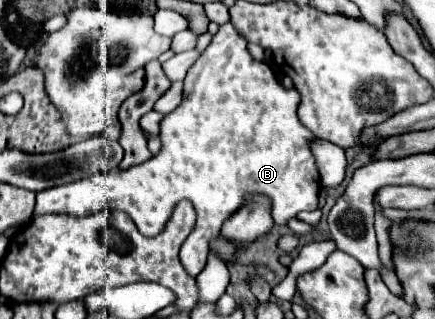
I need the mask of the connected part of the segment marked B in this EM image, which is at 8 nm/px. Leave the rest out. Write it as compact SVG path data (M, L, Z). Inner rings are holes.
M232 23L220 25L206 51L196 59L184 79L182 103L172 113L164 115L164 119L160 121L160 153L126 171L98 173L80 179L78 183L66 183L38 193L32 219L50 213L86 217L96 215L104 209L118 209L132 217L142 235L158 235L170 221L174 207L182 199L186 199L194 205L196 223L194 231L183 243L179 255L182 265L188 269L188 274L196 277L205 267L210 239L214 235L220 235L222 223L228 219L228 215L234 215L238 207L244 207L248 197L266 195L270 199L272 219L278 225L286 225L288 219L296 217L296 213L300 211L318 209L320 175L310 153L310 141L314 139L314 135L300 123L296 115L298 99L298 91L286 89L278 83L270 65L250 57L246 41L238 35Z

